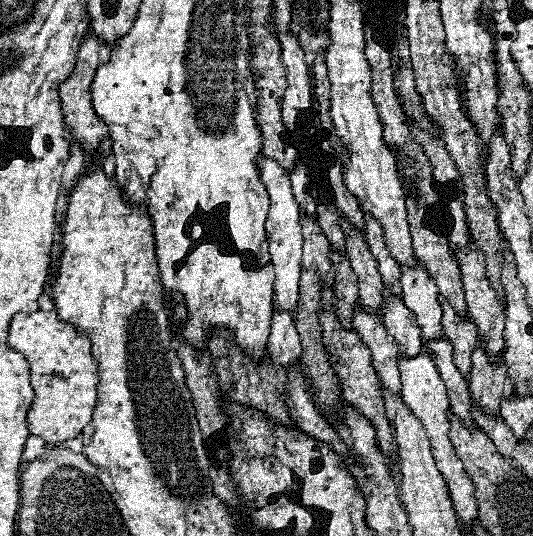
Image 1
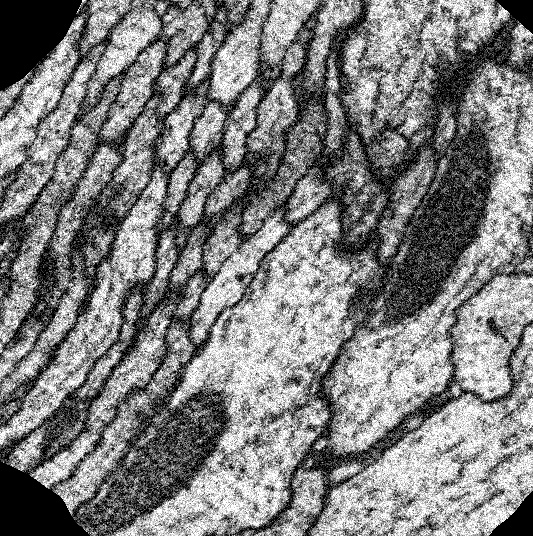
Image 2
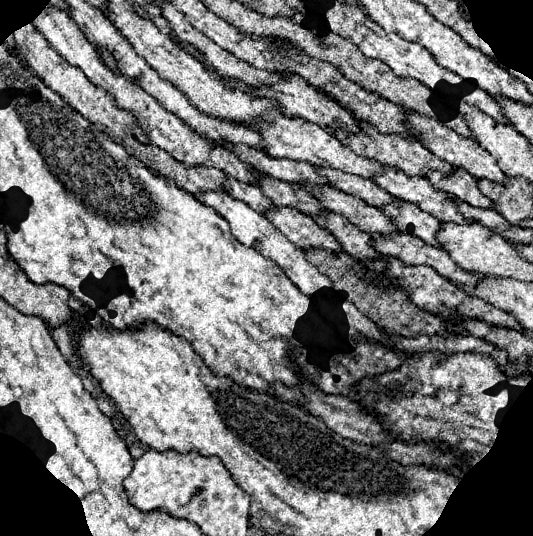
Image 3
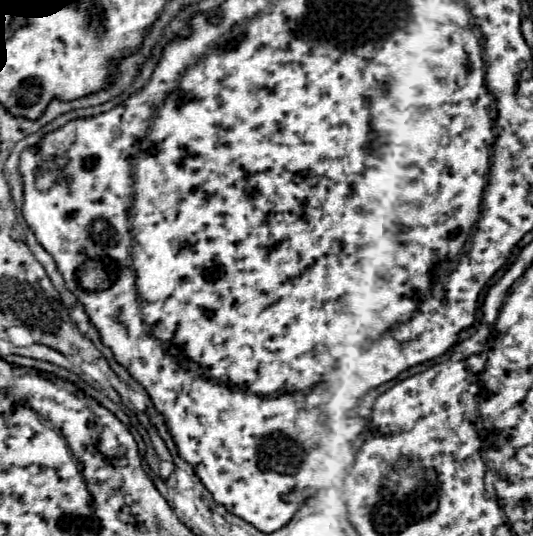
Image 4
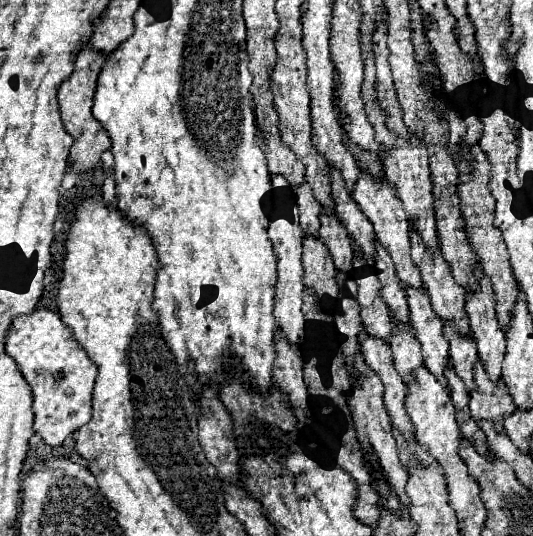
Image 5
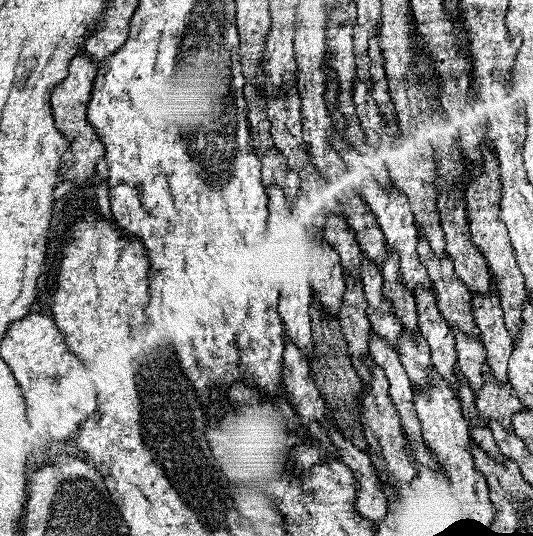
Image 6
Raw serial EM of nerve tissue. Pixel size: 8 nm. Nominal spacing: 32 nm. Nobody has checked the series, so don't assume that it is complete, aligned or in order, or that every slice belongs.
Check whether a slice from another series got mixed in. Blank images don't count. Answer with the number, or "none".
4

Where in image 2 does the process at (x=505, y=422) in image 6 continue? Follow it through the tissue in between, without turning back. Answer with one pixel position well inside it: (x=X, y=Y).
(x=184, y=28)

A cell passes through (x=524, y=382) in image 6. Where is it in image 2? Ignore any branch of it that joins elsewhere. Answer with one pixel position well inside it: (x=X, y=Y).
(x=141, y=25)

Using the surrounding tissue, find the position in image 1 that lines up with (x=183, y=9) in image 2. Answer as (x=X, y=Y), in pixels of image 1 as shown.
(x=502, y=404)

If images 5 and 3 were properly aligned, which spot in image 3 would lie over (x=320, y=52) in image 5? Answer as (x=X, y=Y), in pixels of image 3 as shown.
(x=151, y=78)

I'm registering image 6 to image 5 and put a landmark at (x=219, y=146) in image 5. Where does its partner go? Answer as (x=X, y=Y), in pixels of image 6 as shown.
(x=213, y=150)

